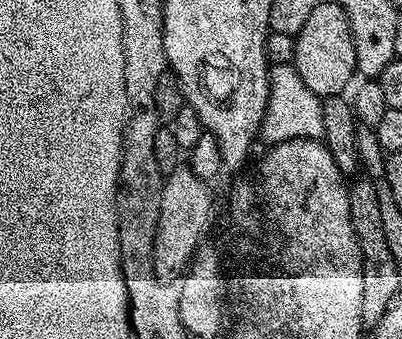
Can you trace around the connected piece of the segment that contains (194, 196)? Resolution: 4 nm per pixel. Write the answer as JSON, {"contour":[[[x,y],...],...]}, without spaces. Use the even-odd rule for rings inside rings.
{"contour":[[[185,164],[164,175],[159,220],[153,237],[153,271],[161,282],[177,282],[202,245],[201,237],[205,234],[209,216],[213,212],[213,194],[209,186],[206,179],[195,176],[195,172]]]}

